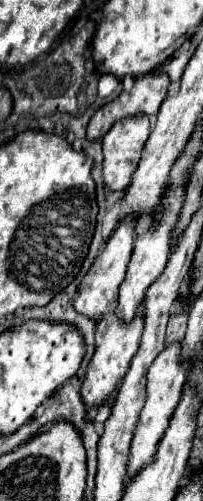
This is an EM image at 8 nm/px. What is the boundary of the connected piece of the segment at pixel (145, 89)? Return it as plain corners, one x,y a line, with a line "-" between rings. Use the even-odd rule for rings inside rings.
148,72
136,78
130,92
124,90
116,100
96,110
96,114
88,122
86,136
90,140
98,140
112,128
114,122
122,118
136,116
136,114
148,114
148,116
156,114
162,100
168,94
168,86
170,86
168,74

